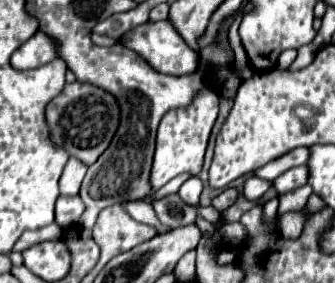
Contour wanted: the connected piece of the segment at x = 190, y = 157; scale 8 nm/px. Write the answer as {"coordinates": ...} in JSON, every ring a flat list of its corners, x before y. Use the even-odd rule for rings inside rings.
{"coordinates":[[196,104,196,106,188,106,188,110,182,110,182,108,170,110,162,118,158,126,158,136,156,136,154,162,150,170,150,188,152,190,162,188,168,180,180,174,190,174,190,176,200,174,204,166,208,138,210,138,216,116,218,116,218,104]]}

